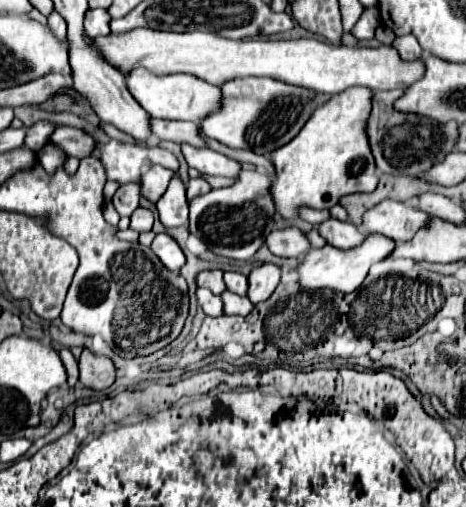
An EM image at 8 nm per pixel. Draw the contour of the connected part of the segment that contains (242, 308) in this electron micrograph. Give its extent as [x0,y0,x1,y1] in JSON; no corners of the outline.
[221,290,253,316]

